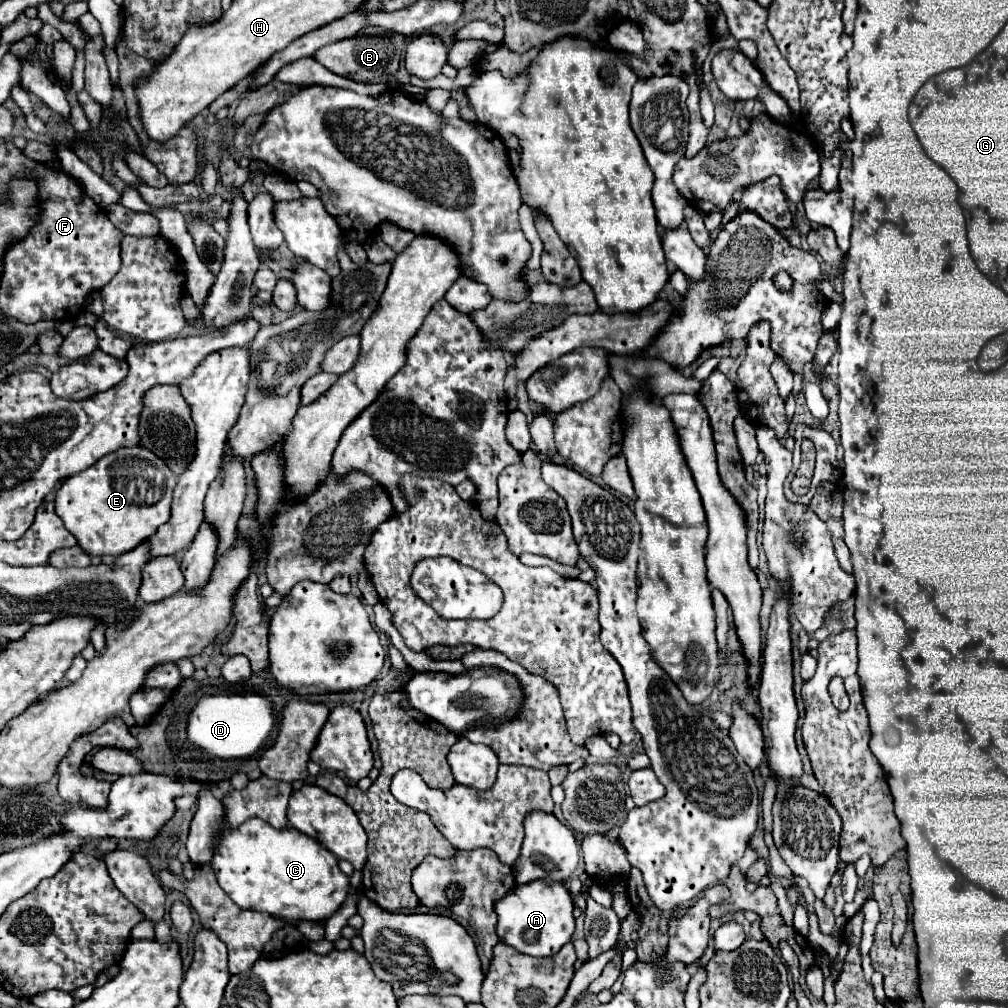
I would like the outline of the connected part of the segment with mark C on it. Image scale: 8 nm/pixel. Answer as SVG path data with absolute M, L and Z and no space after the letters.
M260 818L246 820L238 830L230 828L230 824L224 820L224 824L220 826L220 838L212 858L212 866L222 890L240 908L268 913L276 918L282 916L286 920L326 922L342 906L350 892L350 880L338 868L338 858L332 852L328 852L320 842L294 828L276 830Z

